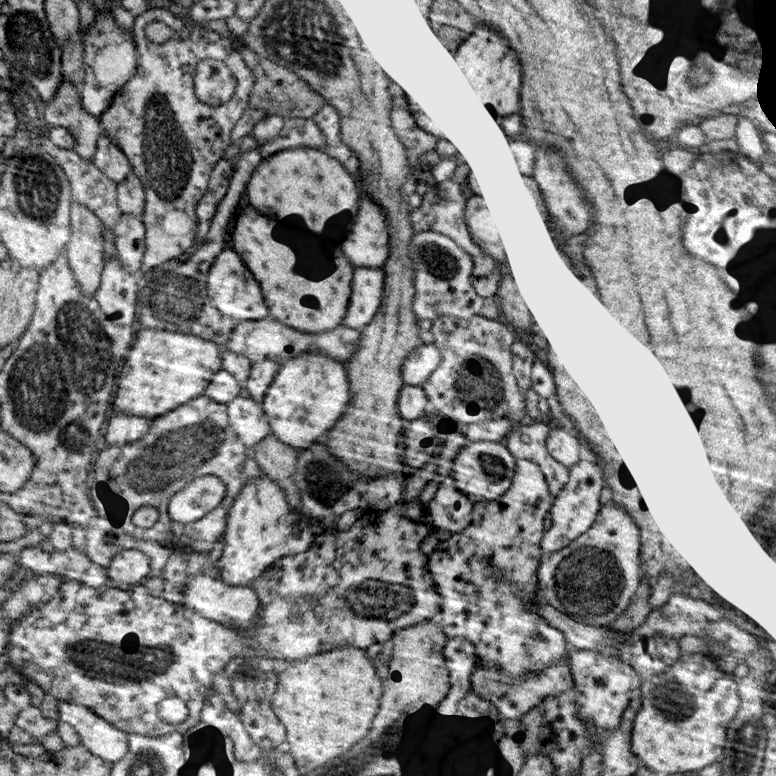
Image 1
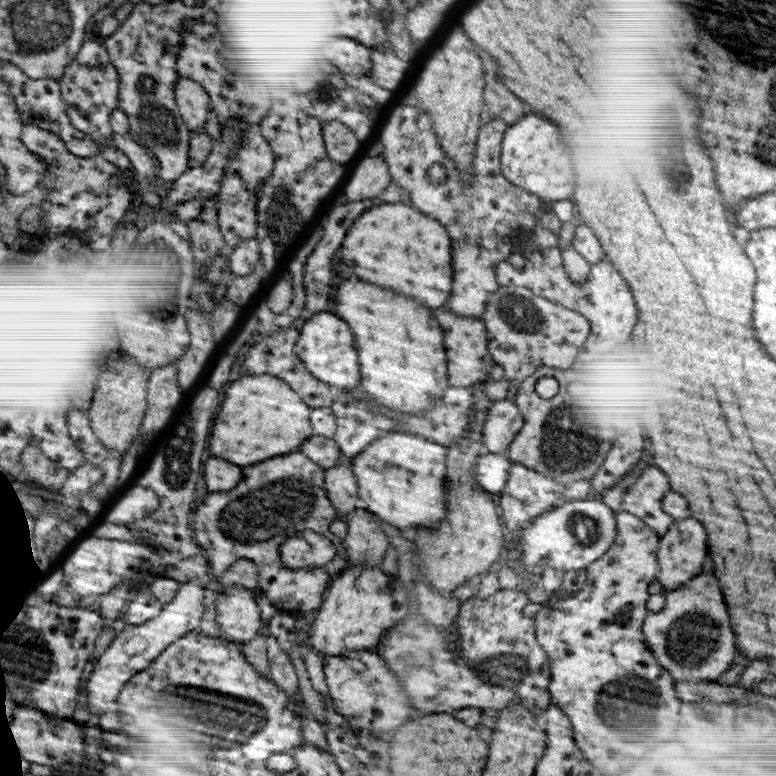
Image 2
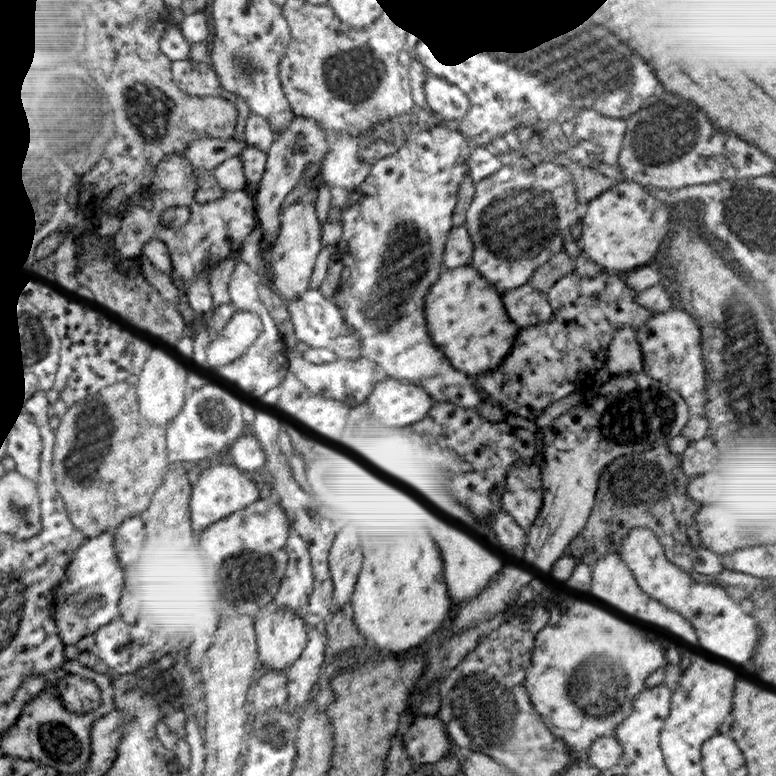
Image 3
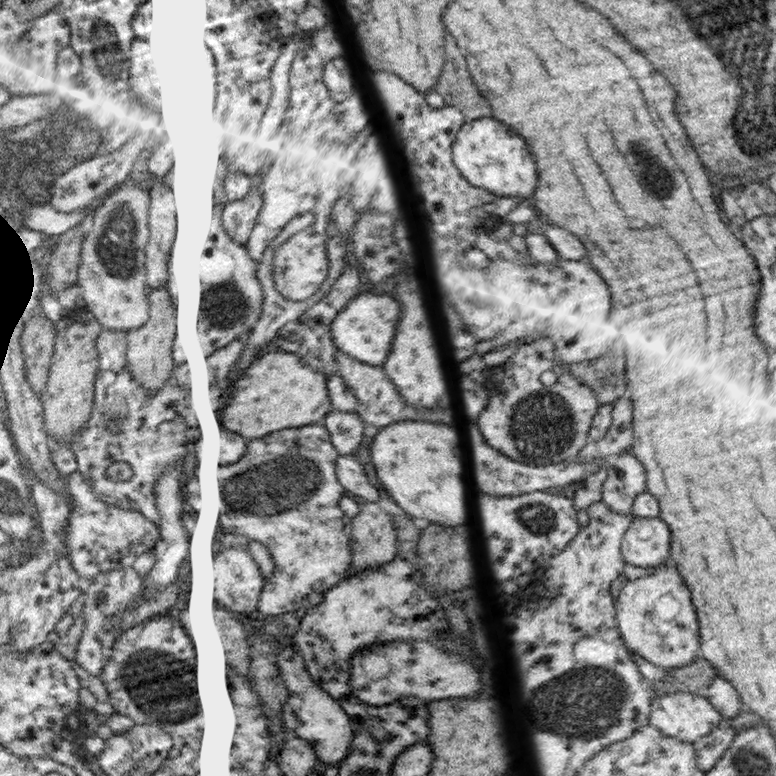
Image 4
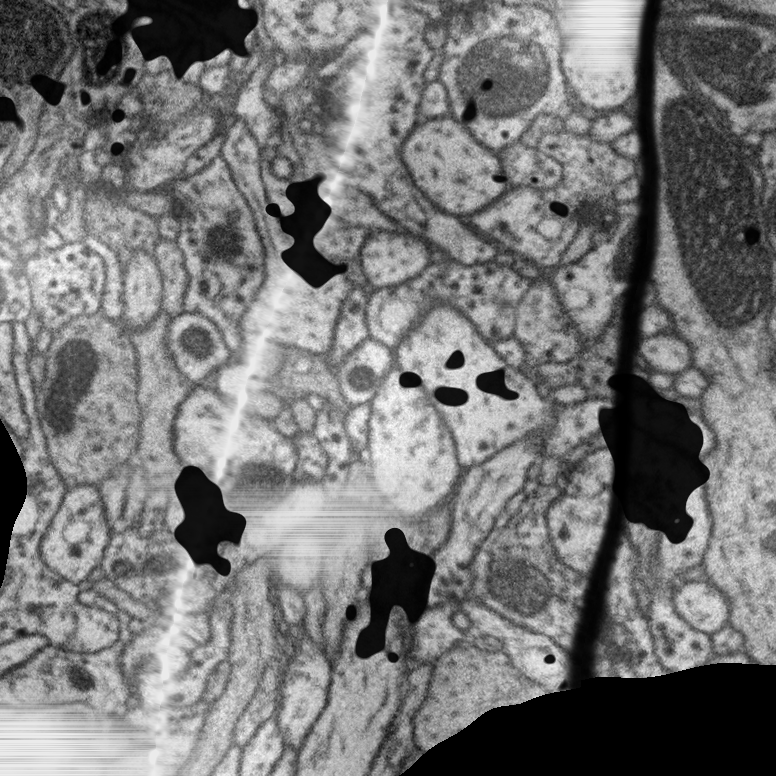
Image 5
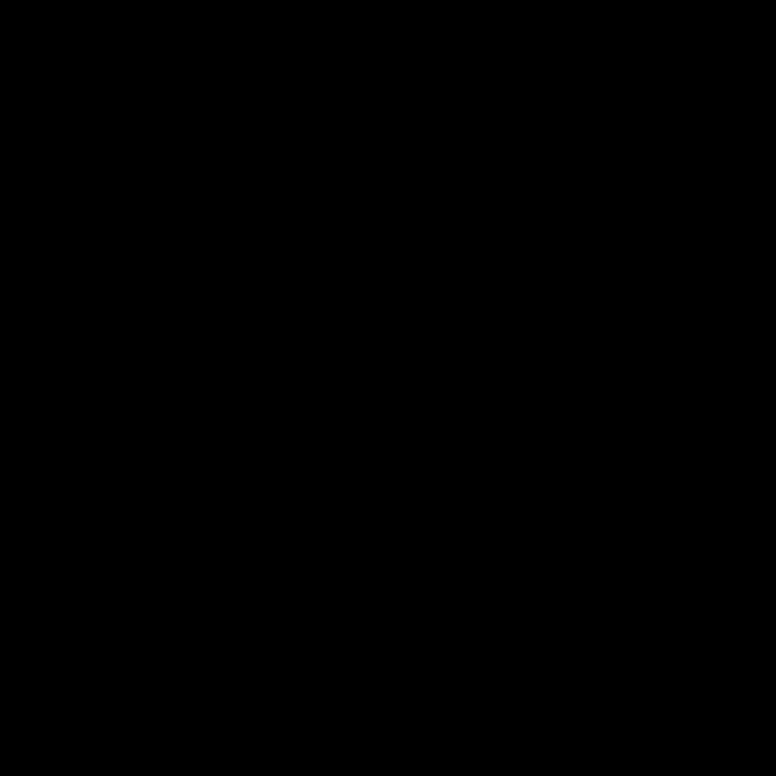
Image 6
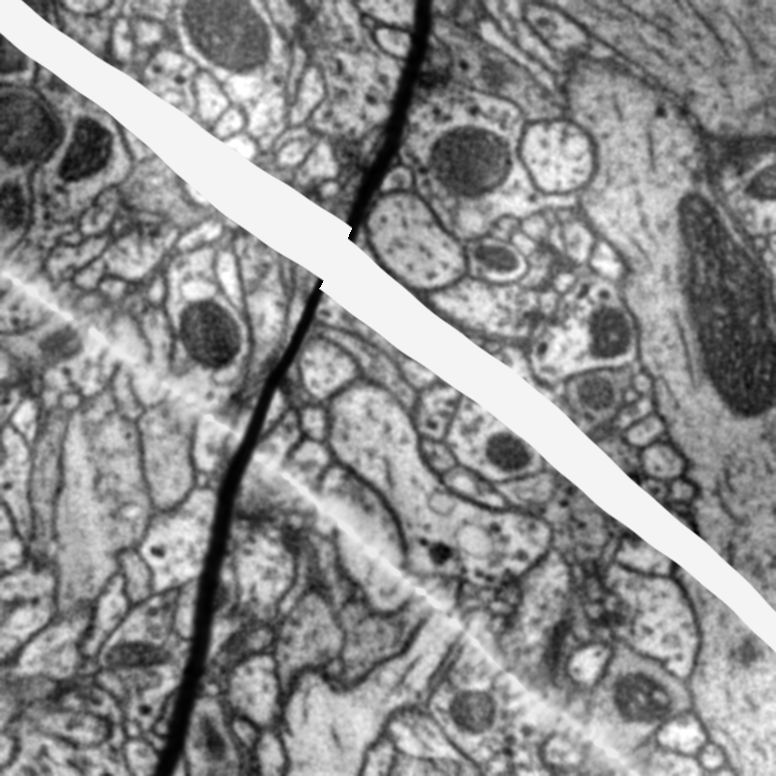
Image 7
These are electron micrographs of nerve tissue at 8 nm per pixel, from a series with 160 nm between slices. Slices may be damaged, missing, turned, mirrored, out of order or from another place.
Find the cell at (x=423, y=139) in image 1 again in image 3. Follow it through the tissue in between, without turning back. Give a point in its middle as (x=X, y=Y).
(x=518, y=222)

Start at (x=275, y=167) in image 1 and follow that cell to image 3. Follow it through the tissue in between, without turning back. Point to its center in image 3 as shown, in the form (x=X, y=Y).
(x=465, y=316)

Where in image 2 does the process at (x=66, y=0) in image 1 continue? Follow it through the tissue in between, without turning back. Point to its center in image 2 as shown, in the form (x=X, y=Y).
(x=194, y=104)

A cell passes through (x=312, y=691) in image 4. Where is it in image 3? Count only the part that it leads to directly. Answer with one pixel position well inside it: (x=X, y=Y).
(x=281, y=636)

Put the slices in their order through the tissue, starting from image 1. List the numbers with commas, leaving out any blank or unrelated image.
1, 2, 4, 7, 5, 3

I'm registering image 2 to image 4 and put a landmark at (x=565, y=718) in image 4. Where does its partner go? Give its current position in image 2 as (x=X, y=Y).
(x=614, y=719)

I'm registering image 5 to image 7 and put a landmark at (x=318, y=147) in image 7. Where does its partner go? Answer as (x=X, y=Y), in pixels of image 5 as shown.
(x=294, y=87)

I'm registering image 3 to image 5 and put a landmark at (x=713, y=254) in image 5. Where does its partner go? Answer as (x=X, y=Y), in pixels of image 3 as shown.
(x=754, y=435)

